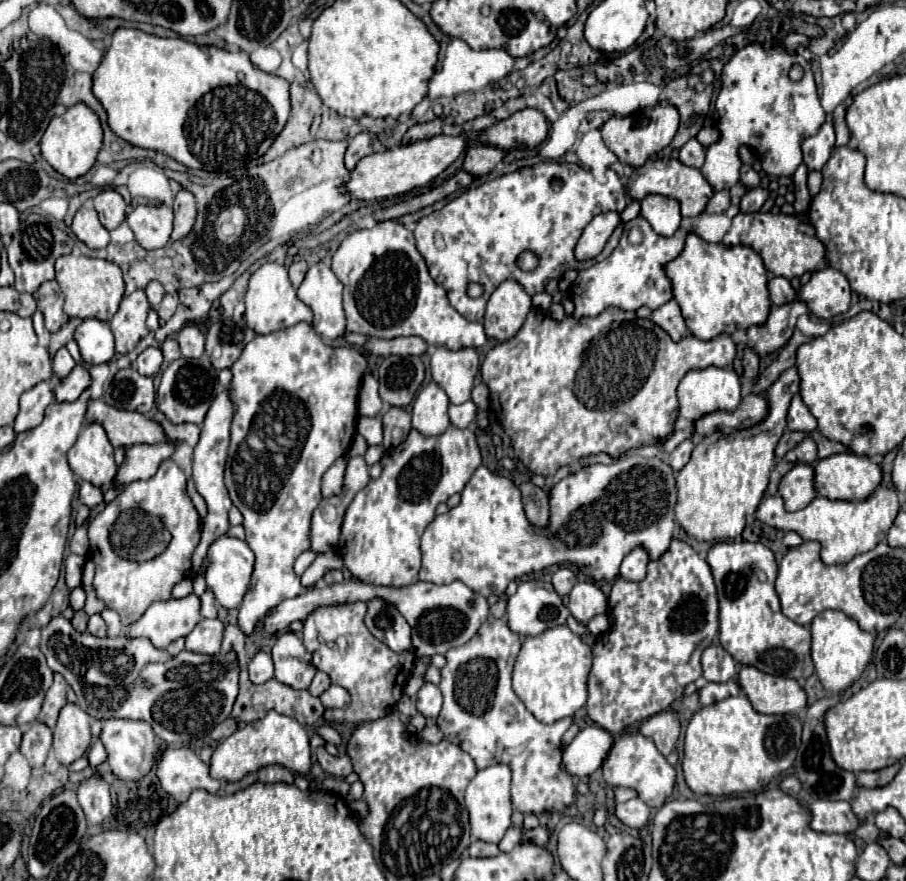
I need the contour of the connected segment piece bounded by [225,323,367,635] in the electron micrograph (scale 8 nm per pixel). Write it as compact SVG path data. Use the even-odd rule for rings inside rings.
M297 323L269 335L257 335L231 367L233 381L229 389L231 399L235 401L235 417L231 423L225 487L229 489L233 505L243 515L247 545L255 553L255 569L239 609L239 627L245 635L255 631L267 609L301 593L301 583L293 573L293 563L311 547L311 513L321 501L321 477L337 457L349 451L355 435L357 393L365 369L367 359L361 351L355 347L325 345L307 323ZM297 485L299 503L287 503Z

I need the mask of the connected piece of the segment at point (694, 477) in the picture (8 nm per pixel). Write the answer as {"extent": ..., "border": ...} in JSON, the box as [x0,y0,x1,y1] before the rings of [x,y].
{"extent":[675,367,799,541],"border":[[[791,367],[767,389],[767,417],[747,429],[703,437],[693,449],[689,463],[677,473],[677,503],[675,517],[679,525],[699,541],[725,541],[741,535],[747,517],[753,517],[769,483],[769,473],[775,463],[773,451],[785,429],[787,405],[799,391],[797,369]]]}

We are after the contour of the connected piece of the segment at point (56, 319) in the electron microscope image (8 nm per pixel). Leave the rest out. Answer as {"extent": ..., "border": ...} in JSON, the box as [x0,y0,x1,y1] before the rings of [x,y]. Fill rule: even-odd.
{"extent":[33,281,65,333],"border":[[[43,281],[39,289],[33,293],[33,297],[37,301],[37,307],[45,315],[45,327],[51,333],[59,331],[59,327],[65,321],[65,313],[63,313],[63,293],[57,281]]]}

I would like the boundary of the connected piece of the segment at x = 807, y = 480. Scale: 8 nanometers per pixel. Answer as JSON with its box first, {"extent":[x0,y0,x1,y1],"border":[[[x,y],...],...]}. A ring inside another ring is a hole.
{"extent":[779,463,815,511],"border":[[[795,463],[791,471],[787,471],[779,483],[779,495],[785,503],[787,511],[799,511],[805,505],[809,505],[815,499],[813,489],[813,467],[811,465],[799,465]]]}

